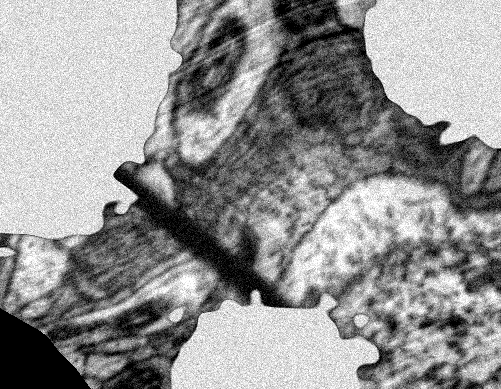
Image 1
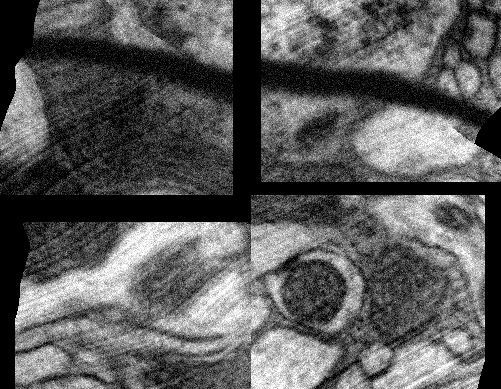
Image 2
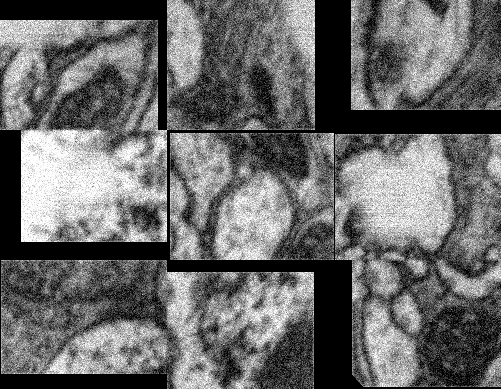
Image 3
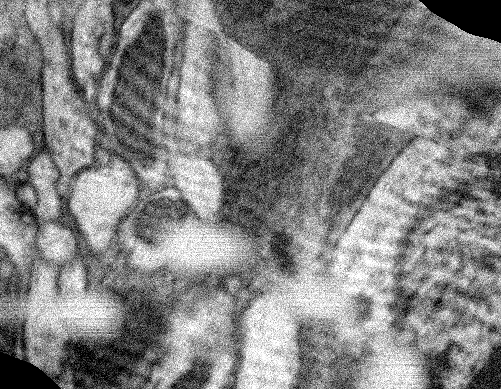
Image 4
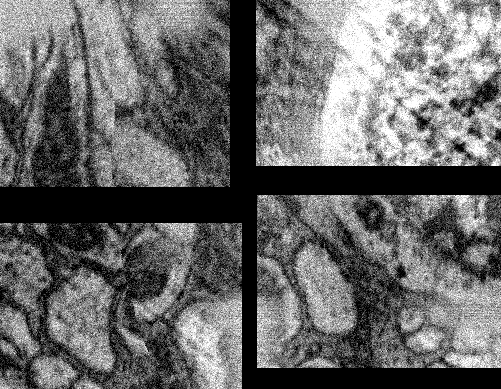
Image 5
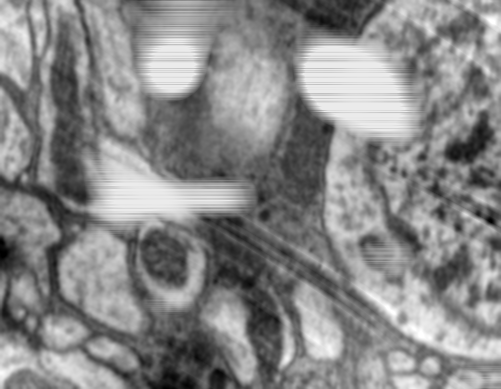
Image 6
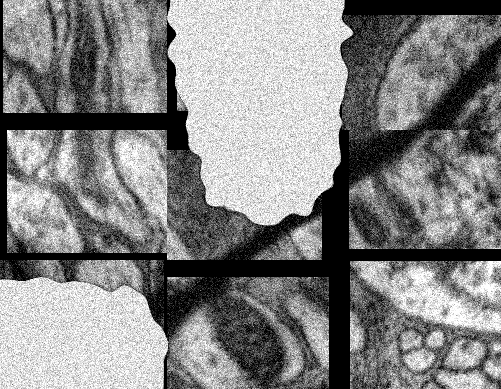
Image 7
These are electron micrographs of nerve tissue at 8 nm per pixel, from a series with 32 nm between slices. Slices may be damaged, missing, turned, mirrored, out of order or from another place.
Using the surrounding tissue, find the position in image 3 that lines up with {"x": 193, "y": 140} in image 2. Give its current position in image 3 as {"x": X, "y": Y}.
{"x": 496, "y": 100}

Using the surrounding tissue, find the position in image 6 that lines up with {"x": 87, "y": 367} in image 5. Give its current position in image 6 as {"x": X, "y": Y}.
{"x": 107, "y": 327}

